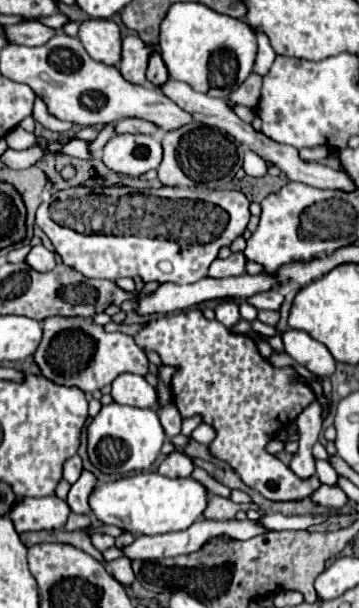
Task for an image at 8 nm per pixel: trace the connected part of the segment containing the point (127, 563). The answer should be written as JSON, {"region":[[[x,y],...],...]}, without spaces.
{"region":[[[117,558],[117,560],[109,562],[109,564],[105,564],[105,568],[121,584],[131,584],[133,578],[135,578],[133,570],[131,570],[131,560],[129,558]]]}

